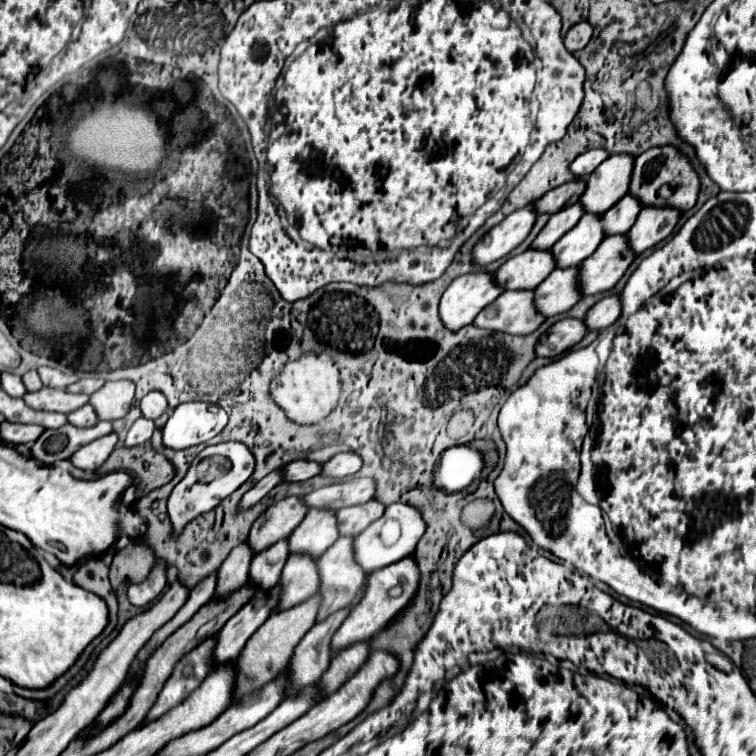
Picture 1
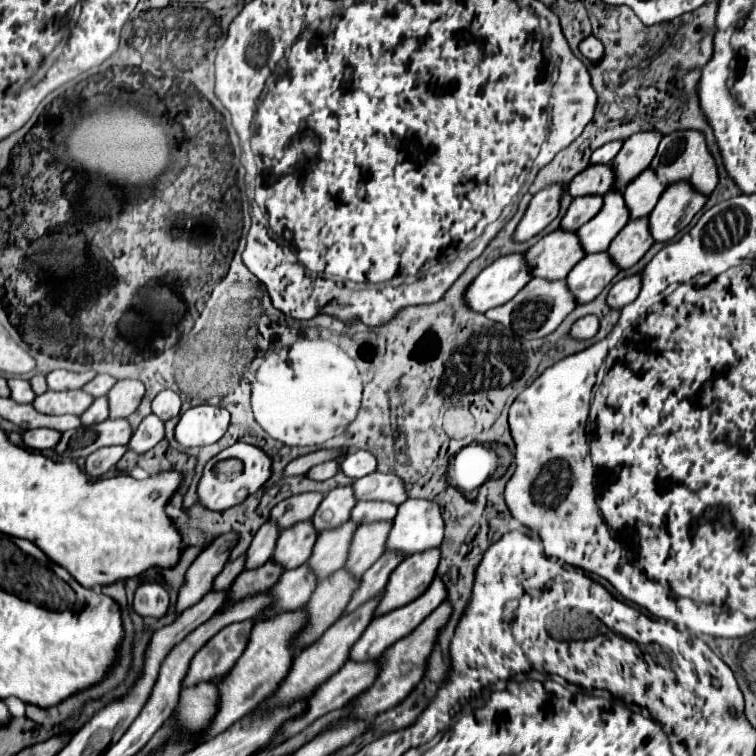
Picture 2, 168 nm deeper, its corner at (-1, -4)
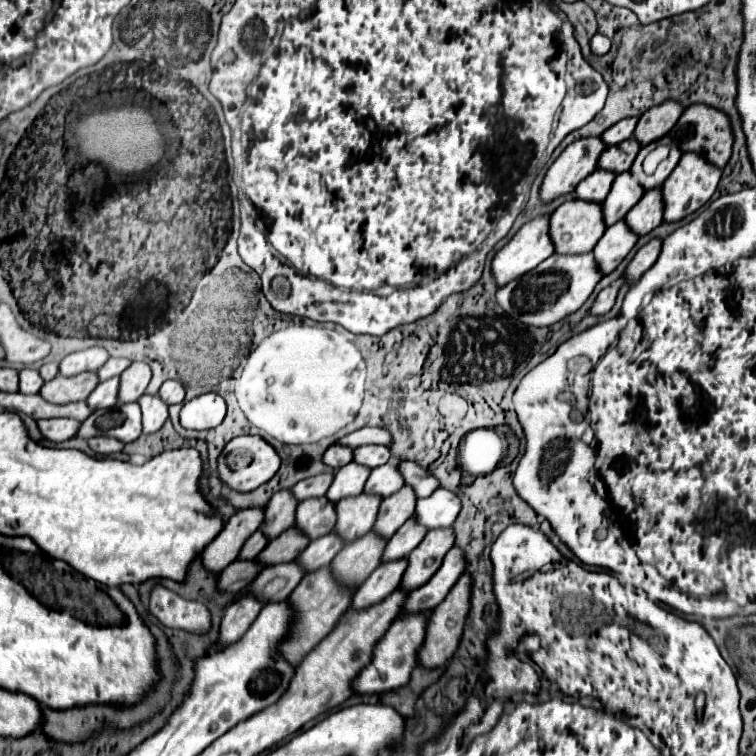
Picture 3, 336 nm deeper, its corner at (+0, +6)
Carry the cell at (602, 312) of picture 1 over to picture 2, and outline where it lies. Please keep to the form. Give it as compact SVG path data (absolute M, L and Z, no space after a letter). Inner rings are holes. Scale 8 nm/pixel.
M629 276L629 278L623 278L619 280L611 290L609 290L609 296L607 296L607 306L613 308L613 310L623 310L627 304L631 304L637 294L639 294L639 276Z

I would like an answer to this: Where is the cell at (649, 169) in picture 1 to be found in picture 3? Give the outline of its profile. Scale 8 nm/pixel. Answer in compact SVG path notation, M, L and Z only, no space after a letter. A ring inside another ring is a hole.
M694 104L694 106L688 106L684 110L684 114L680 116L678 124L670 130L668 134L670 140L674 140L682 152L698 152L698 154L704 154L704 158L718 166L718 168L724 168L730 154L732 154L732 144L734 144L734 132L732 132L732 126L730 126L730 118L712 108L712 106L706 106L706 104Z

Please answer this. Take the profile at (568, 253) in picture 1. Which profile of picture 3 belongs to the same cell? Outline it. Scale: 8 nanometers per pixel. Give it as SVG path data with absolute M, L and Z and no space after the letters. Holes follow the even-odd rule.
M622 172L616 176L610 194L604 200L604 222L612 226L614 222L622 220L626 212L642 198L642 186L632 178L630 172Z

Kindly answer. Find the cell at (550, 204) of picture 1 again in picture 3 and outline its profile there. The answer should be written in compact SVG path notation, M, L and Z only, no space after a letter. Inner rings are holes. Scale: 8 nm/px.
M628 138L616 146L608 146L604 150L604 154L600 156L600 162L598 162L598 168L604 168L604 170L610 170L610 172L626 172L630 170L634 158L638 156L640 152L640 142L636 138Z

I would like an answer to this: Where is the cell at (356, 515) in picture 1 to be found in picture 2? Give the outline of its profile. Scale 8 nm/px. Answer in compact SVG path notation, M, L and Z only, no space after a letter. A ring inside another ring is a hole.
M357 502L351 510L351 520L355 524L371 524L371 522L391 522L397 514L395 504L385 502Z

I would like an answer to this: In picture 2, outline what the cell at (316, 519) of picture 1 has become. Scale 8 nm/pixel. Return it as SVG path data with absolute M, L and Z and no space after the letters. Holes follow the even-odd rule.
M349 486L335 488L319 504L319 508L317 508L315 516L311 518L311 522L313 522L317 532L339 528L341 524L345 524L349 520L349 512L351 512L353 506L355 506L353 490Z

